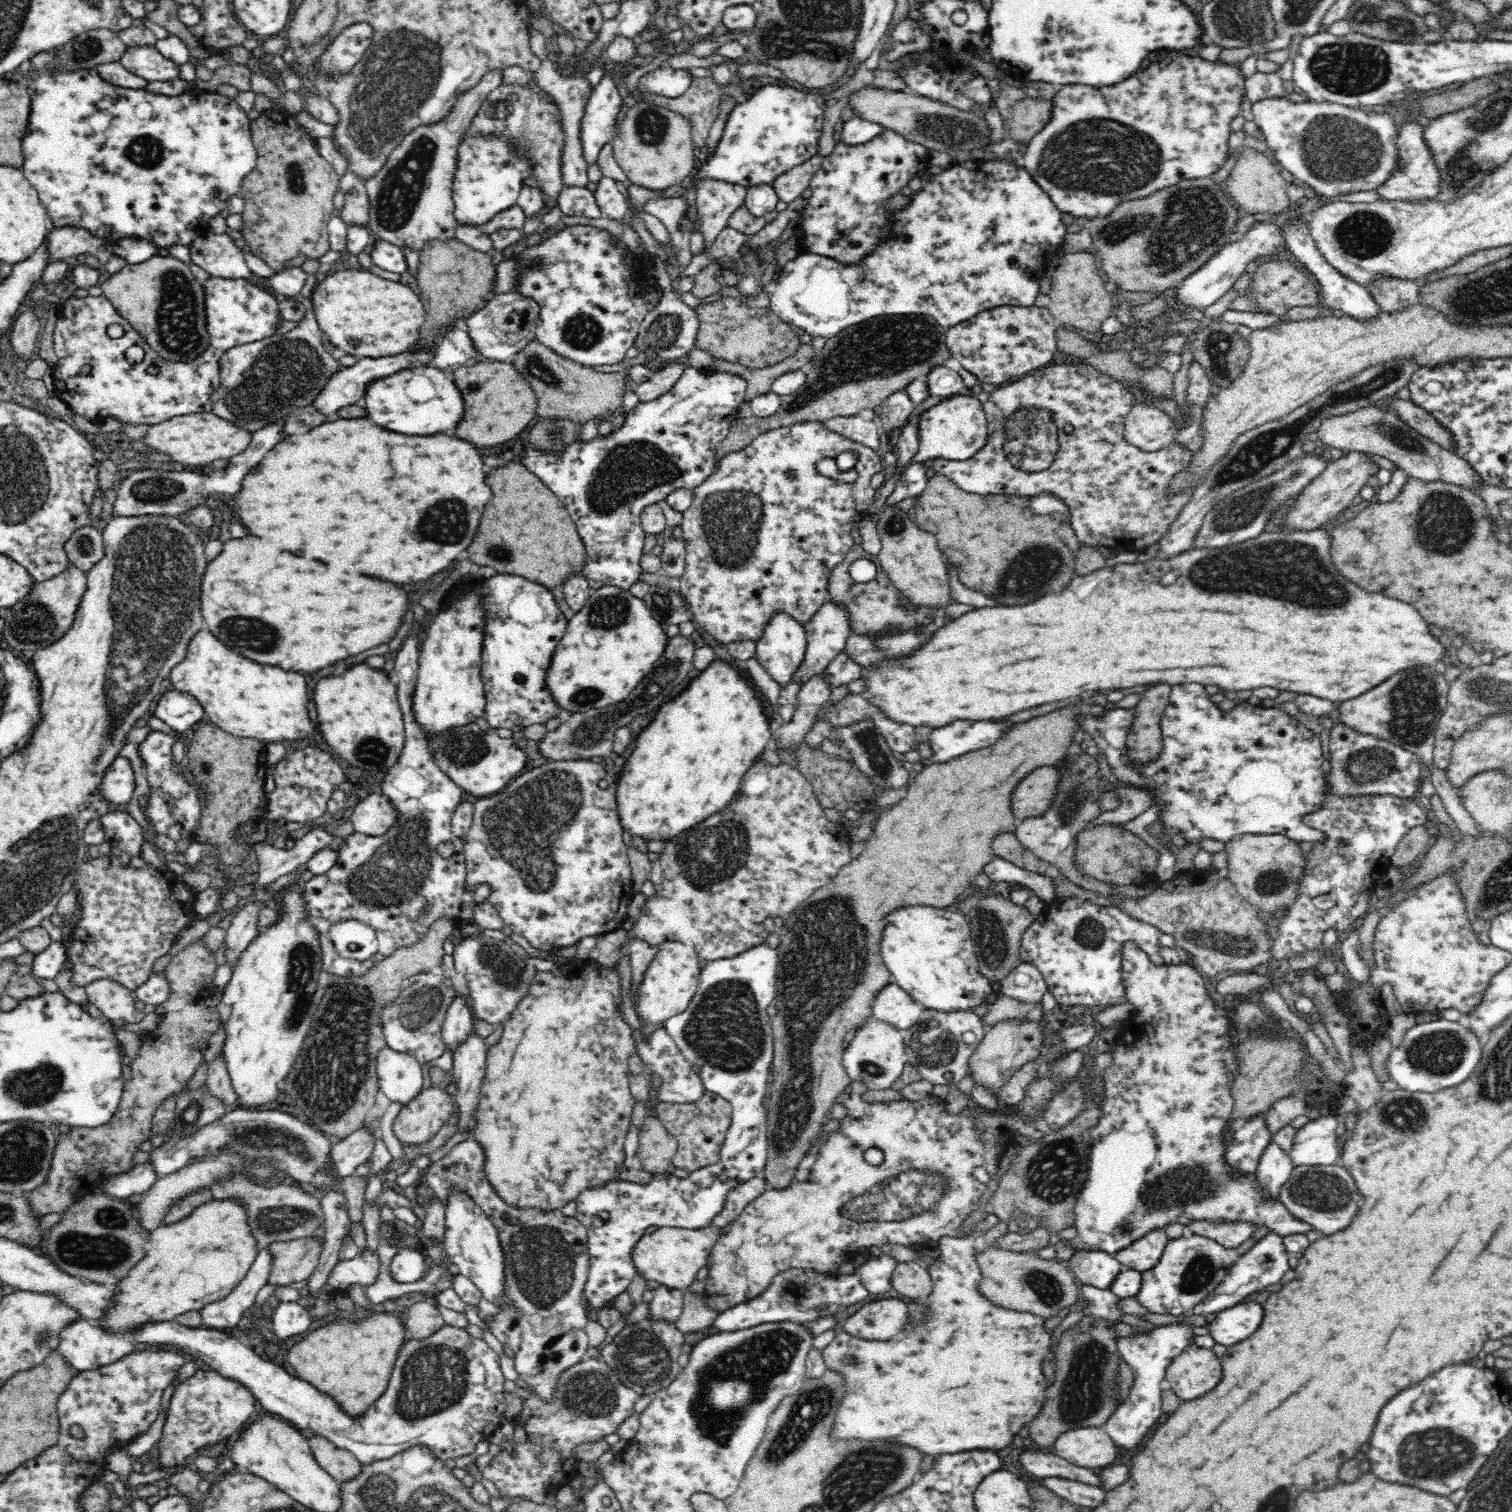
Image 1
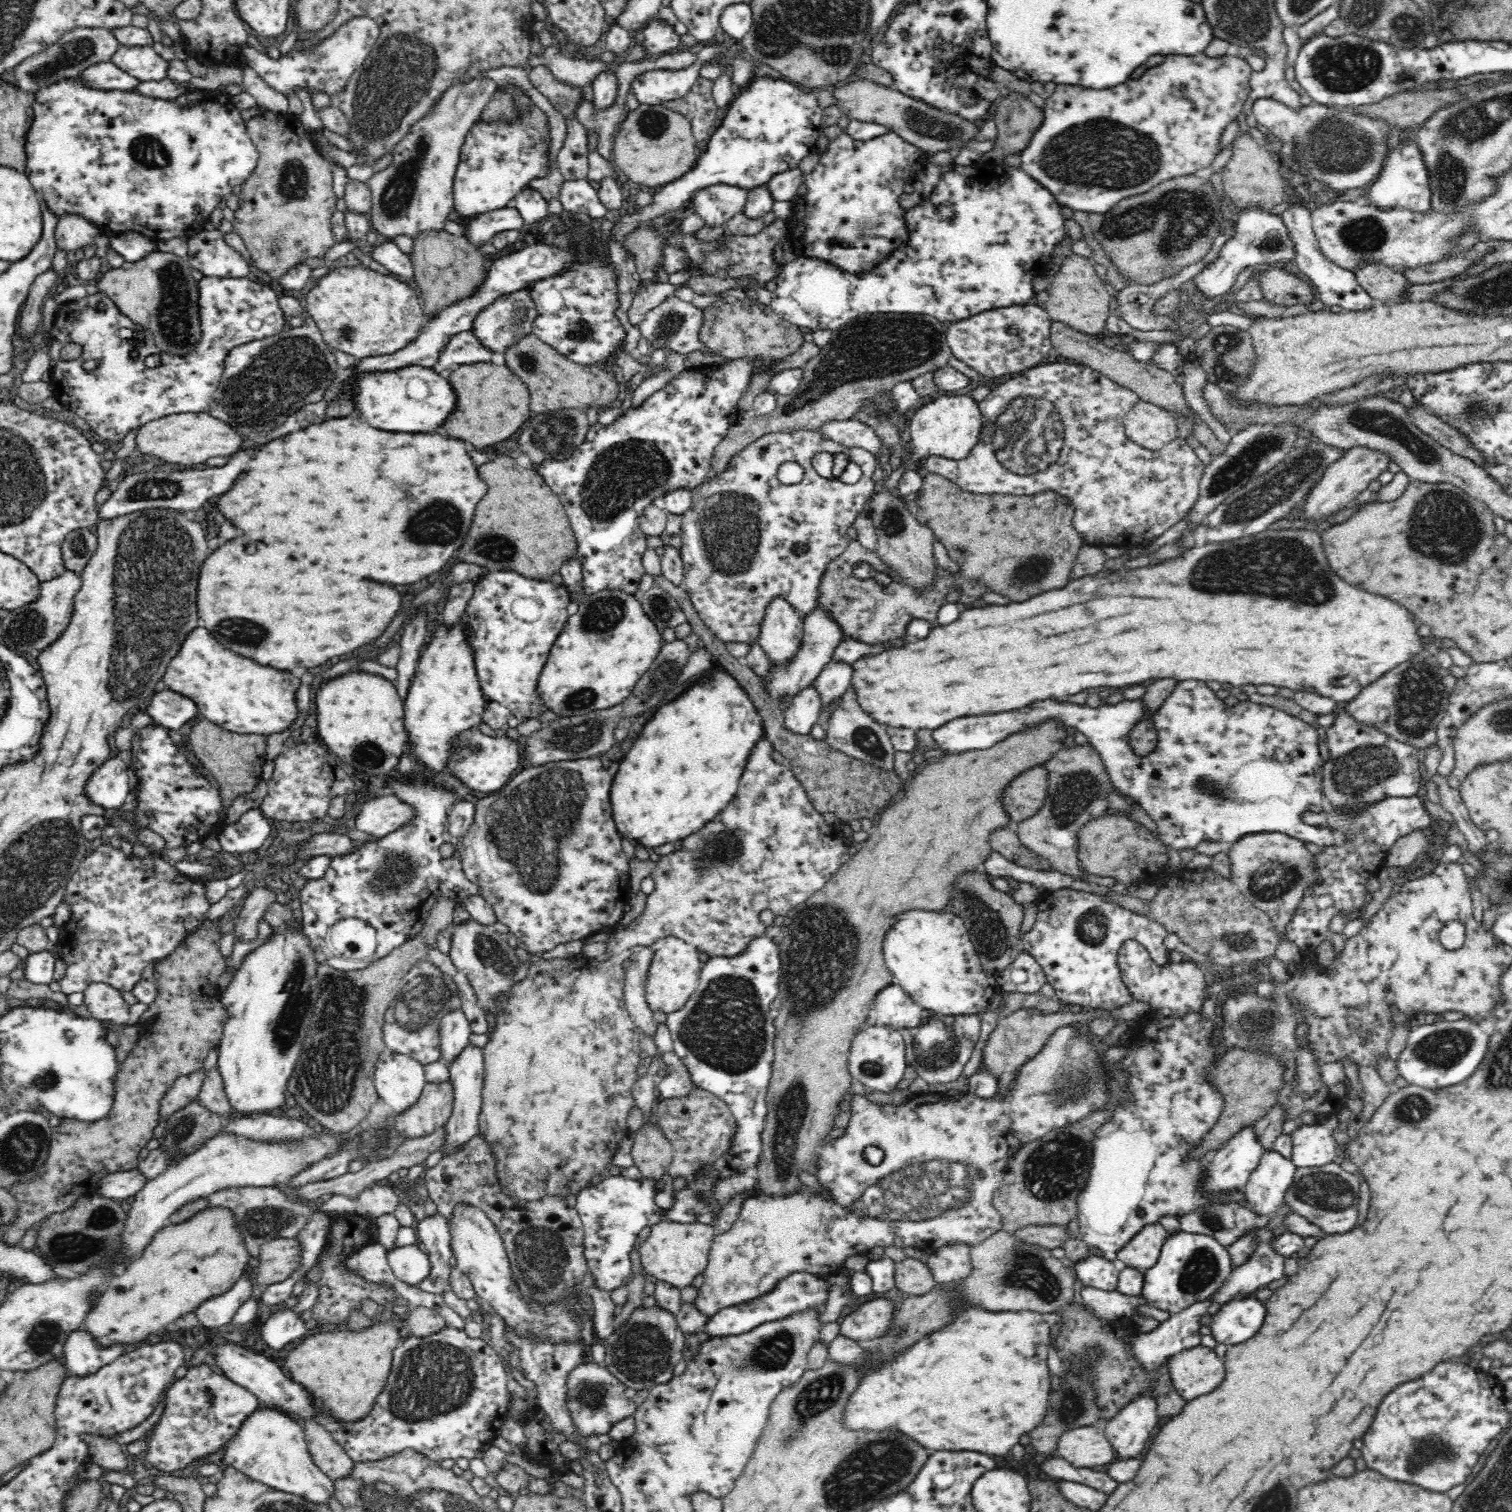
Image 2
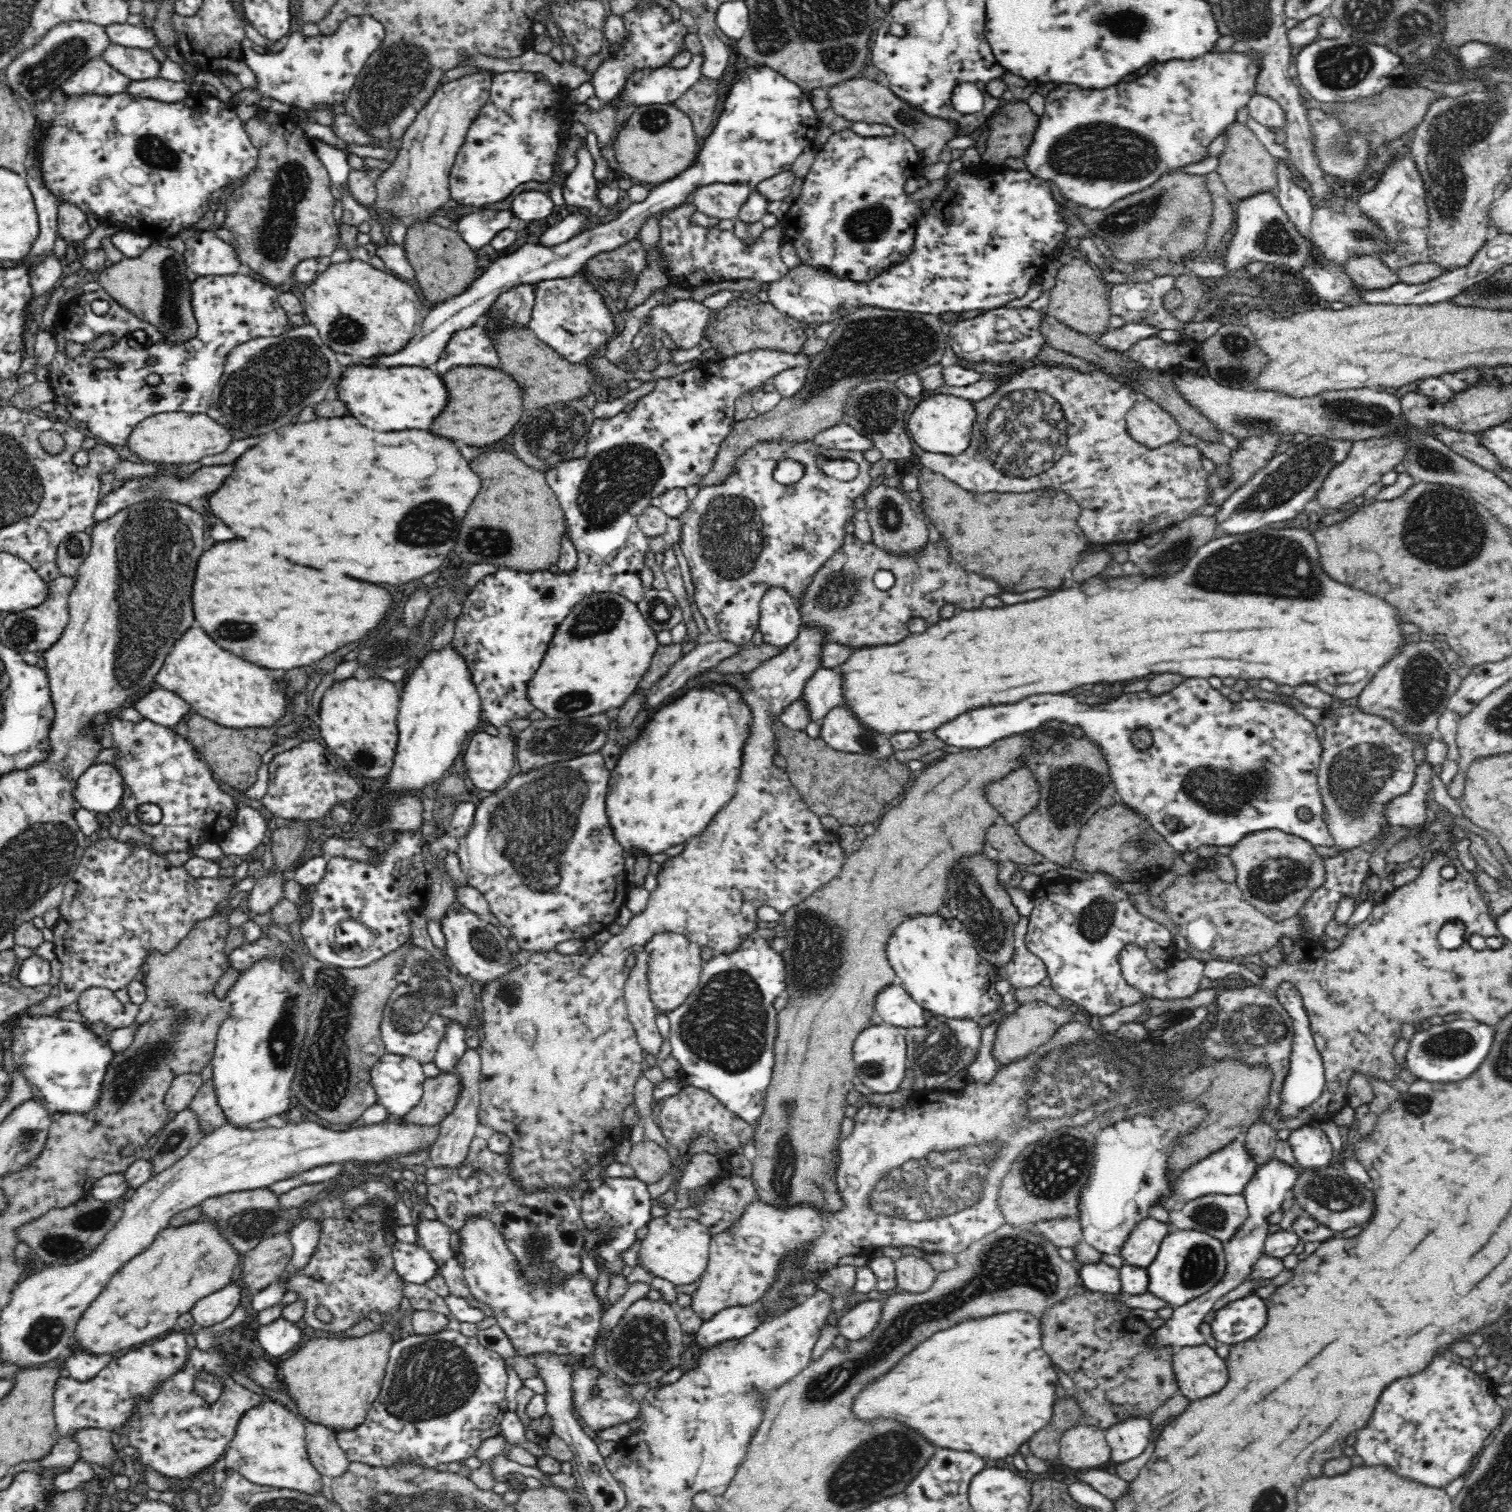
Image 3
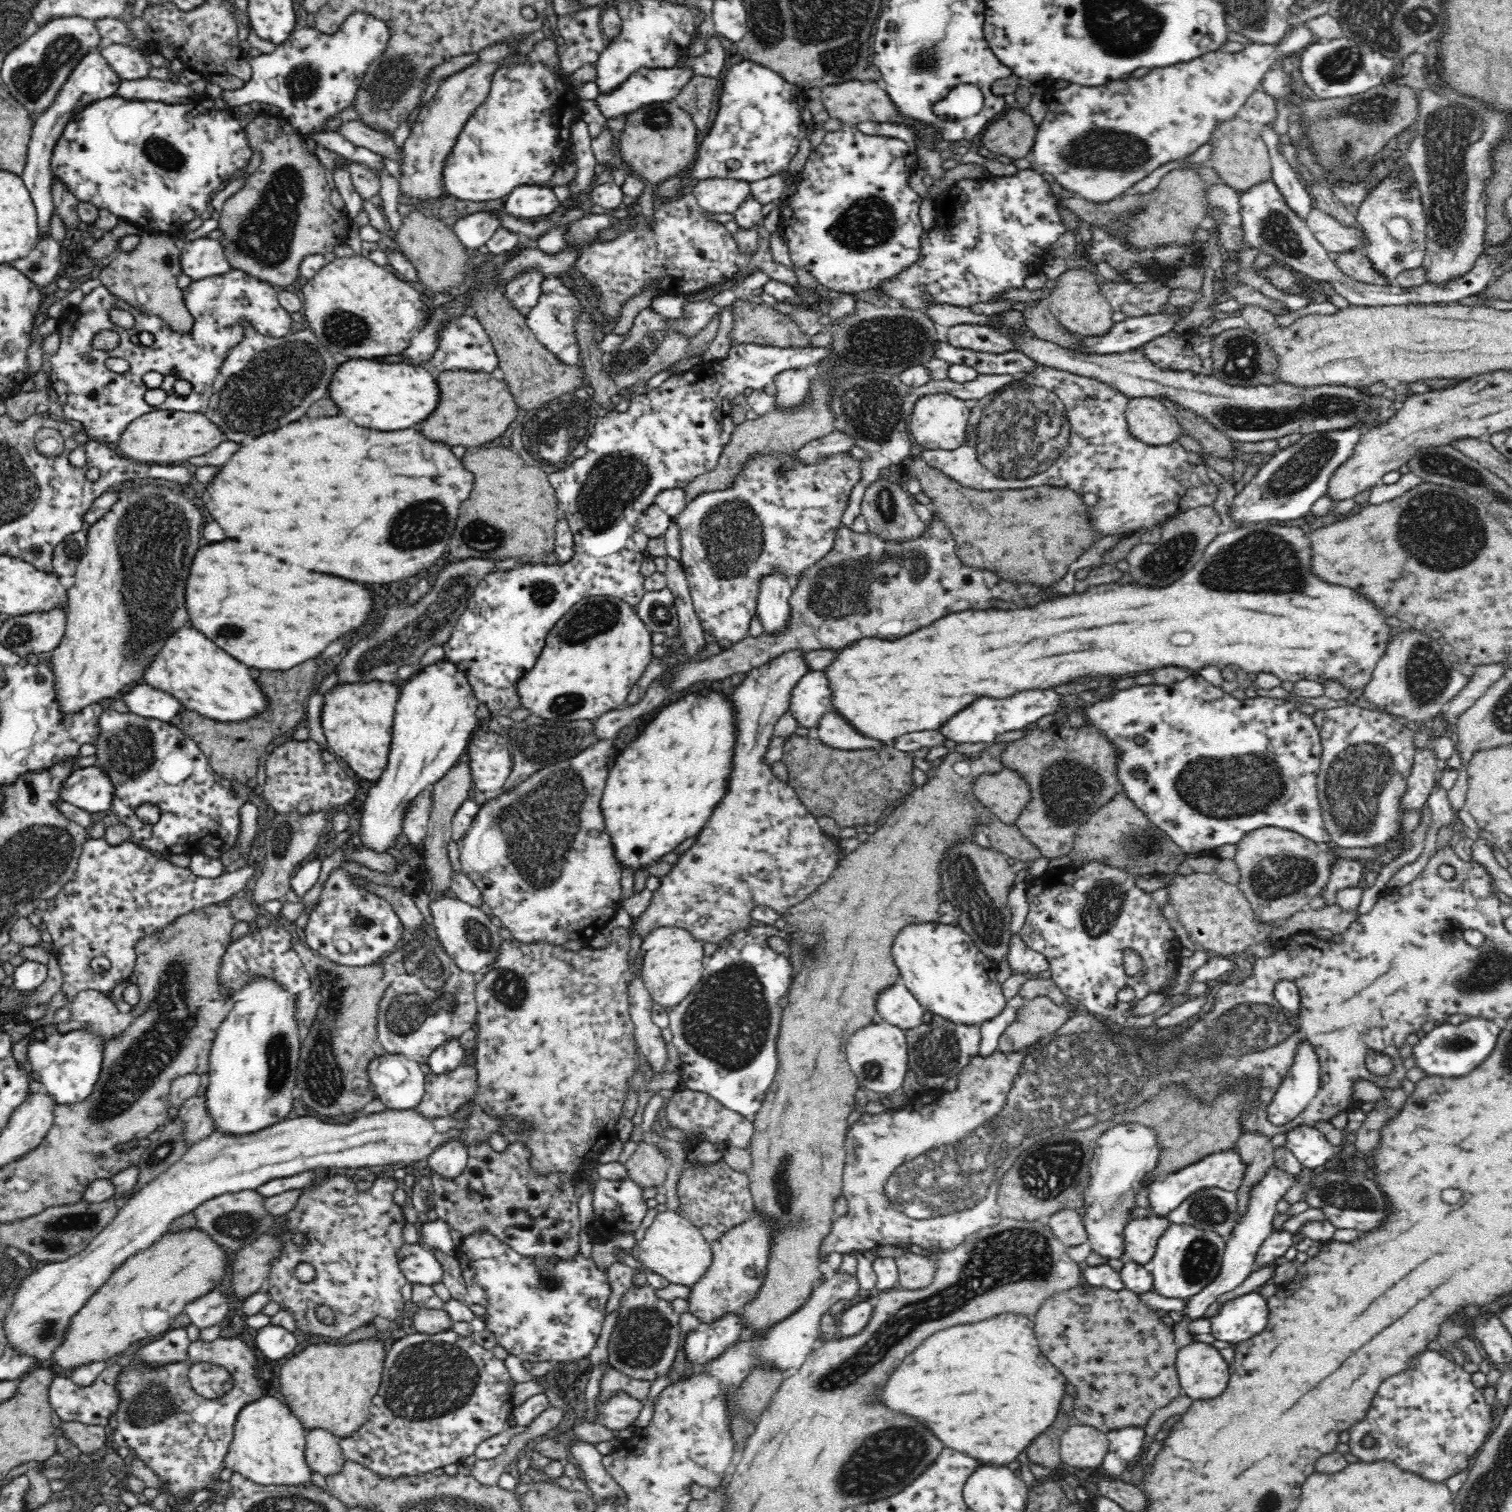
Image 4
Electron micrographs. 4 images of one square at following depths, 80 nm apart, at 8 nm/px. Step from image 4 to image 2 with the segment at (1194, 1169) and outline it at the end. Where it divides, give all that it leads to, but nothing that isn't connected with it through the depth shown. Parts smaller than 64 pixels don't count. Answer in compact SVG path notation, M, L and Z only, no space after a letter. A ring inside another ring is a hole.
M1253 1125L1238 1130L1224 1146L1211 1153L1210 1166L1203 1180L1207 1192L1243 1190L1250 1175L1257 1170L1265 1149Z

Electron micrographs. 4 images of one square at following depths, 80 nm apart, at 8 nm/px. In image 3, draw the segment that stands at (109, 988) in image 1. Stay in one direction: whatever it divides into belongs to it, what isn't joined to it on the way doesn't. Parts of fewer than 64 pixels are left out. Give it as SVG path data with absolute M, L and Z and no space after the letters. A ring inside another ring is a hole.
M92 986L78 997L79 1012L94 1024L96 1016L106 1018L106 1026L114 1029L124 1028L130 1020L124 1015L124 1004L114 995L114 991L103 986Z

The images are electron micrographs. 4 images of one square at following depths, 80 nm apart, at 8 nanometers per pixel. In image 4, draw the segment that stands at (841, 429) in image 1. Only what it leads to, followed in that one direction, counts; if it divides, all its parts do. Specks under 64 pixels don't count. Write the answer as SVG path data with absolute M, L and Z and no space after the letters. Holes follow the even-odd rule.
M836 430L806 444L798 452L797 457L804 464L812 464L812 462L816 462L822 456L830 456L830 454L838 454L838 452L848 452L854 447L858 447L858 443L856 443L856 439L852 435Z

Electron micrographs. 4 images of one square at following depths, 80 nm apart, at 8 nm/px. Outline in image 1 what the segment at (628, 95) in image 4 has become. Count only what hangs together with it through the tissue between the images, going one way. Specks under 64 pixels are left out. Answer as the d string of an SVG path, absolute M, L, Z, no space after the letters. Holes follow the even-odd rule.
M662 66L644 75L639 80L637 94L649 92L650 94L659 94L660 96L682 96L688 90L692 79L693 75L687 72L686 69Z

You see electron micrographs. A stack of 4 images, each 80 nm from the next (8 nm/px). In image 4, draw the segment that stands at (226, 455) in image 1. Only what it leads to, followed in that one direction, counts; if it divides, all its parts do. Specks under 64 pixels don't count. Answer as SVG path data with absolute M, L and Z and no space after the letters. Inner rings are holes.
M156 410L134 420L120 436L120 450L130 460L158 465L174 465L202 456L224 442L222 430L212 424L204 414L182 413L174 410Z

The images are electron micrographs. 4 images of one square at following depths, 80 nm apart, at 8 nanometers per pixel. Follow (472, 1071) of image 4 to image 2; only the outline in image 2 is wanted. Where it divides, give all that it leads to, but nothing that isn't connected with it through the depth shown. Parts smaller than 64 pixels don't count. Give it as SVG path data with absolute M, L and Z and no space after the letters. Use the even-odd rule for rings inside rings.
M451 1081L427 1082L420 1098L394 1118L394 1130L407 1139L415 1139L444 1128L453 1109L453 1098Z

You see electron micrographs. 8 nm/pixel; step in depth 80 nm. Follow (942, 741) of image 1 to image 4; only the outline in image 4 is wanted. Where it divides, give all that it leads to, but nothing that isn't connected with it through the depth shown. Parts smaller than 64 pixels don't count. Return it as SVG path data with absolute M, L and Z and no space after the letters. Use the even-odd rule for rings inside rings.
M1190 676L1169 687L1134 686L1118 692L1106 702L1082 706L1074 702L1064 704L1062 696L1052 690L1028 690L1004 700L980 698L950 718L938 731L944 735L944 740L953 740L956 744L982 742L988 745L1004 732L1032 728L1047 714L1055 716L1060 710L1069 716L1078 709L1081 709L1086 725L1104 735L1118 751L1116 777L1122 785L1121 794L1185 853L1212 855L1218 846L1236 845L1252 830L1267 826L1294 831L1324 847L1332 845L1323 823L1317 791L1321 736L1312 716L1303 714L1294 703L1284 699L1249 694L1244 700L1238 700L1202 676ZM1138 736L1144 736L1146 743L1138 745L1134 740Z

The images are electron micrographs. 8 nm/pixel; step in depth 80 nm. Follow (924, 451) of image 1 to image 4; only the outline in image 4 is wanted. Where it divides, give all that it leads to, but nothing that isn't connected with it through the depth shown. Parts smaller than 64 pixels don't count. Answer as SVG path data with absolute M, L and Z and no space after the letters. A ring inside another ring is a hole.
M934 393L923 396L915 402L910 432L918 445L930 450L958 450L968 440L968 422L972 416L971 404L948 393Z

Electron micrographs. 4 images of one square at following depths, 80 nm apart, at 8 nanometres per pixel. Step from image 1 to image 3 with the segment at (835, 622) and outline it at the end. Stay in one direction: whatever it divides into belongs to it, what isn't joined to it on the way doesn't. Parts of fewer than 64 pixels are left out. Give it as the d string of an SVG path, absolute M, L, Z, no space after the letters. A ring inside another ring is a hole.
M811 624L810 626L803 626L792 645L780 654L760 663L758 668L755 668L747 676L748 684L741 690L741 695L751 708L753 723L750 736L743 750L743 765L741 766L736 792L730 802L714 816L710 824L700 834L689 838L688 842L685 842L680 854L669 857L661 864L660 870L656 874L658 886L651 892L647 908L641 914L634 915L623 929L613 929L607 942L602 944L603 947L596 954L590 955L582 951L575 956L561 956L554 949L550 950L550 952L528 952L522 949L520 954L512 956L512 965L516 967L516 970L510 971L501 979L483 987L484 992L482 992L482 998L480 998L478 1006L483 1022L480 1030L482 1038L477 1048L477 1052L481 1057L479 1122L494 1130L494 1132L502 1132L502 1134L510 1138L509 1150L502 1153L502 1155L508 1155L506 1160L507 1164L509 1164L510 1177L518 1183L518 1187L522 1191L535 1193L544 1189L568 1189L571 1191L582 1189L585 1186L582 1179L585 1174L602 1162L604 1157L614 1152L615 1146L629 1133L628 1128L622 1123L622 1117L626 1107L633 1103L633 1088L642 1074L641 1070L645 1067L645 1052L639 1043L636 1030L629 1020L624 1000L624 986L630 970L626 968L626 959L634 950L634 946L645 947L645 944L649 943L656 934L670 932L682 934L688 941L698 943L700 947L712 949L715 955L734 954L740 950L744 937L761 929L761 925L758 926L759 919L757 917L759 908L770 906L783 915L790 908L806 901L813 893L816 893L839 874L847 856L840 845L838 833L827 830L822 824L821 817L814 814L814 811L810 810L810 807L803 801L802 795L792 784L785 769L775 765L773 759L777 749L774 733L772 733L772 724L774 724L774 719L772 718L774 718L774 714L781 714L786 706L790 706L794 700L800 698L803 694L806 682L822 667L821 658L826 643L830 643L827 642L827 634L819 626L812 626Z

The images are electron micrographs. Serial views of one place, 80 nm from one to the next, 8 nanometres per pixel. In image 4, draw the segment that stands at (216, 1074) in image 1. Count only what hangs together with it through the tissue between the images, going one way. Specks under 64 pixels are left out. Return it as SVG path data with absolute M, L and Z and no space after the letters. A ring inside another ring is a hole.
M205 1094L186 1100L178 1109L178 1115L174 1119L185 1122L185 1140L189 1146L210 1136L216 1130L214 1117L207 1109Z

